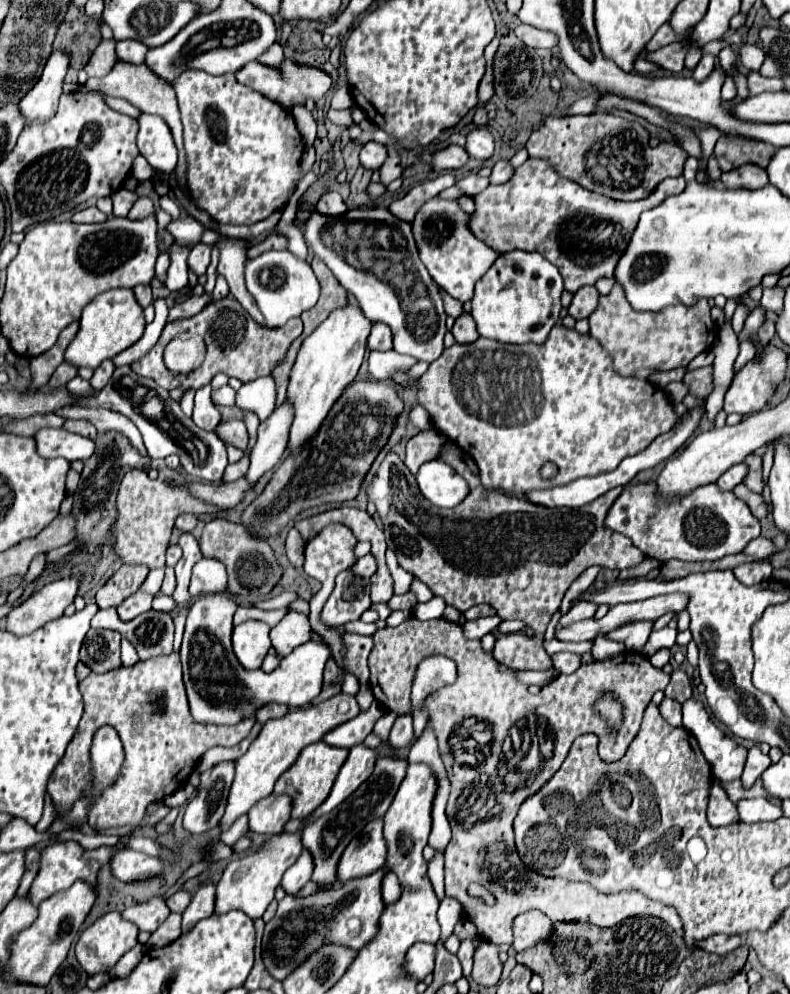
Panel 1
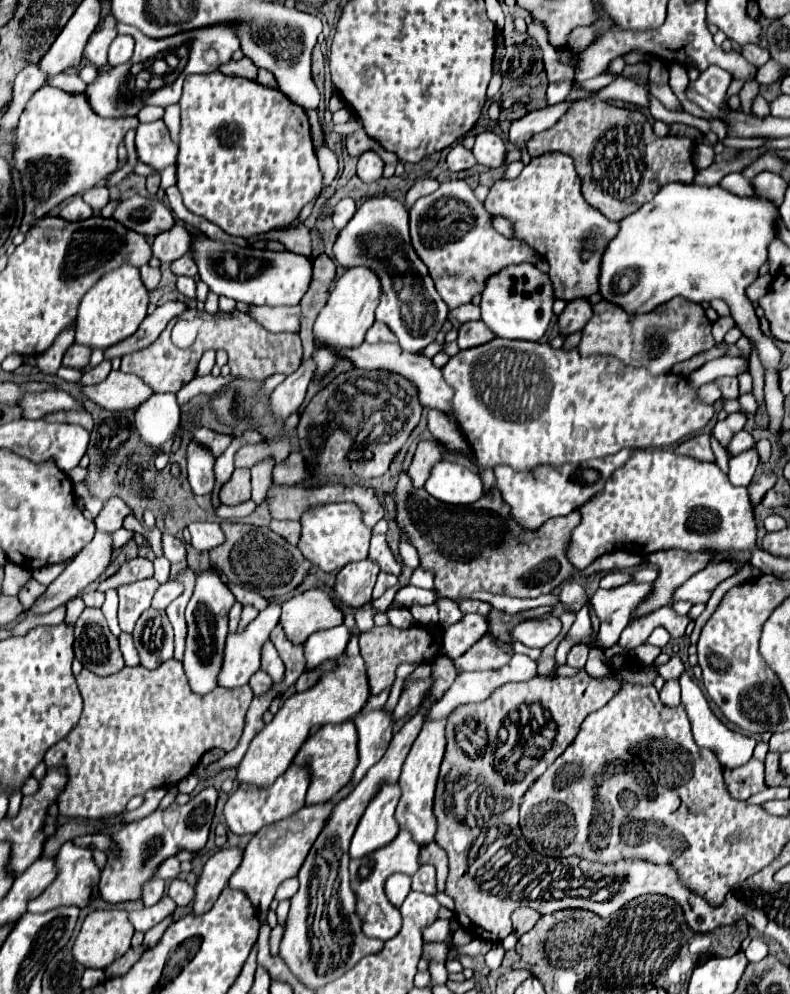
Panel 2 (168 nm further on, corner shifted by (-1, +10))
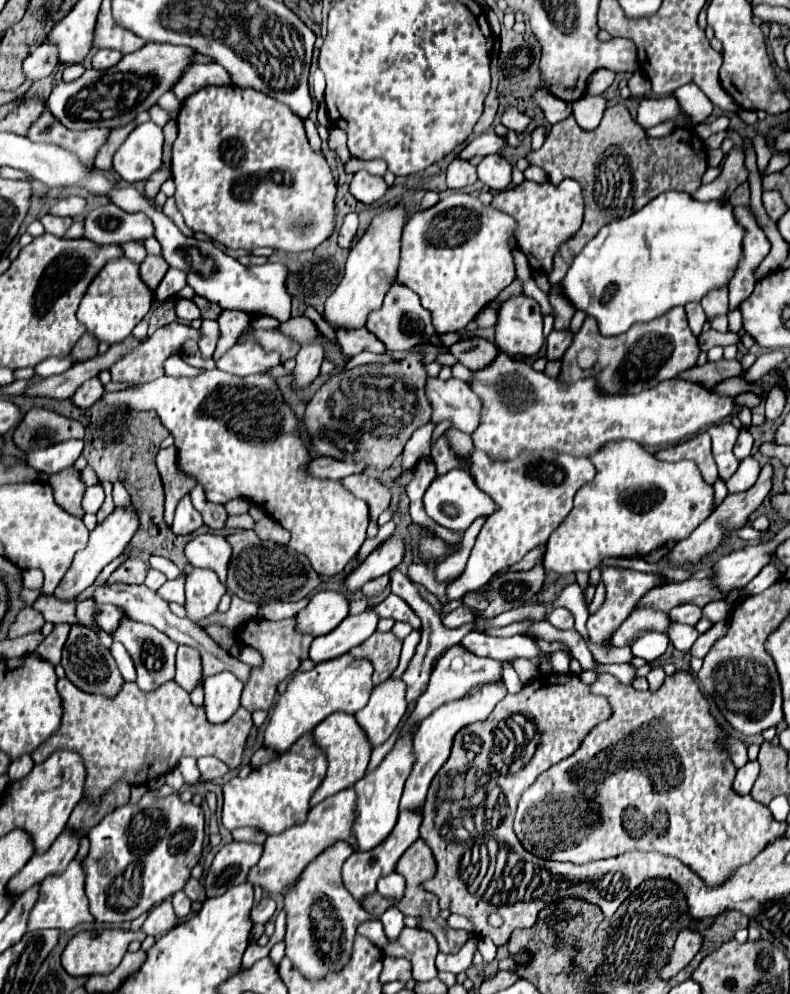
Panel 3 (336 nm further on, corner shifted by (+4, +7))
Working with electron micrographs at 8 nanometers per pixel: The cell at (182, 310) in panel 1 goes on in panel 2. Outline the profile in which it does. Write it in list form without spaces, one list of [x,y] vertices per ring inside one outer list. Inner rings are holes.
[[[168,301],[160,307],[156,307],[154,313],[146,315],[146,319],[140,323],[140,329],[132,337],[128,337],[126,341],[120,341],[120,345],[112,345],[112,349],[104,351],[104,357],[108,357],[108,359],[124,357],[126,353],[148,347],[162,333],[162,329],[168,325],[168,321],[178,317],[186,309],[188,309],[186,301]]]

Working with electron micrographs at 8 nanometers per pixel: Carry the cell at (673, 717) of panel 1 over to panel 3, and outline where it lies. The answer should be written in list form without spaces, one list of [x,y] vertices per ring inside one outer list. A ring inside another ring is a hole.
[[[653,666],[651,672],[647,674],[647,682],[649,682],[649,690],[657,690],[665,680],[665,672],[661,666]]]

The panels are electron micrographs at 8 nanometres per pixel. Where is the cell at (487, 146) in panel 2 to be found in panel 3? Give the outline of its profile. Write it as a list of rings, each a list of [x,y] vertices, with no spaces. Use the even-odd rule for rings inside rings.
[[[499,154],[485,156],[483,162],[477,166],[479,180],[489,186],[491,190],[507,190],[511,184],[511,164],[501,158]]]

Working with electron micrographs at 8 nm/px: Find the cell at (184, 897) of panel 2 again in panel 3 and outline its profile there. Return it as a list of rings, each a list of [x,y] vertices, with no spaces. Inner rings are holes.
[[[177,892],[173,896],[173,908],[175,908],[175,914],[179,918],[185,918],[189,912],[191,912],[191,900],[187,900],[185,892]]]

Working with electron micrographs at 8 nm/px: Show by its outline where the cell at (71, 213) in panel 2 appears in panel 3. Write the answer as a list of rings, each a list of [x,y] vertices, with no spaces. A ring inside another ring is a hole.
[[[45,214],[39,222],[43,224],[45,232],[51,232],[53,236],[63,236],[67,232],[67,228],[73,224],[71,218],[59,218],[59,216],[51,216],[51,214]]]

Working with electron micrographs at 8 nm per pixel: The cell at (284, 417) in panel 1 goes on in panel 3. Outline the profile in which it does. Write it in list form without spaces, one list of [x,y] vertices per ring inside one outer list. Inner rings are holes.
[[[307,342],[301,346],[297,354],[297,366],[293,372],[293,388],[309,386],[317,376],[323,360],[323,346],[321,342]]]

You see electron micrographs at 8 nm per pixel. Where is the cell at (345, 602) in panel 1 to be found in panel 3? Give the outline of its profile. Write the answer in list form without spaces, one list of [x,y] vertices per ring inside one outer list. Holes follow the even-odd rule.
[[[399,534],[389,536],[375,552],[371,552],[367,556],[367,560],[357,570],[353,570],[345,578],[347,588],[349,590],[357,590],[365,582],[369,582],[373,578],[379,578],[383,574],[389,574],[391,570],[395,570],[399,566],[403,556],[405,556],[405,542],[403,542],[403,538]]]

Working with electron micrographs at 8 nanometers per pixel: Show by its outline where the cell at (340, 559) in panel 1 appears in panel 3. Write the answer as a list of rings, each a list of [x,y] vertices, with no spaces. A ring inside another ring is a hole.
[[[209,370],[193,378],[161,376],[153,382],[115,392],[103,394],[107,404],[127,404],[133,410],[155,410],[161,424],[175,438],[177,468],[185,476],[193,476],[205,490],[205,498],[213,504],[227,504],[233,498],[245,498],[265,510],[267,516],[277,520],[285,530],[291,532],[289,548],[309,558],[311,566],[321,576],[335,576],[343,572],[349,560],[355,558],[365,532],[369,526],[367,502],[353,496],[339,480],[321,480],[307,474],[307,464],[313,460],[305,448],[297,430],[299,418],[285,402],[277,382],[269,374],[253,374],[239,378],[235,374]]]

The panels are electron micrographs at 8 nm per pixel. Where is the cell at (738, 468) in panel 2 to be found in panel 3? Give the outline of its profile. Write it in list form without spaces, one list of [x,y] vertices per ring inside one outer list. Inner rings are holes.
[[[749,456],[749,458],[741,460],[741,464],[739,464],[739,468],[737,468],[737,472],[735,472],[735,476],[731,476],[731,480],[725,482],[729,494],[737,494],[737,492],[749,490],[749,488],[757,482],[759,470],[761,470],[761,466],[759,466],[759,462],[757,462],[755,458]]]

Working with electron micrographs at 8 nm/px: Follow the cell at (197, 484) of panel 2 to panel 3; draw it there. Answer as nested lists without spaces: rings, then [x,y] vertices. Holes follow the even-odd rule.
[[[185,496],[175,510],[175,520],[171,526],[173,534],[187,536],[187,534],[193,534],[201,526],[203,526],[203,520],[201,520],[199,512],[195,512],[195,508],[191,508],[191,500],[189,500],[189,496]]]

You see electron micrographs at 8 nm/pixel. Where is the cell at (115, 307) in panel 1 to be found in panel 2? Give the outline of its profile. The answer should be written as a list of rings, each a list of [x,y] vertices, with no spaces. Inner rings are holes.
[[[132,265],[118,267],[104,275],[80,301],[78,319],[76,319],[76,343],[88,349],[102,349],[128,339],[136,333],[138,325],[146,317],[148,307],[148,291],[140,281],[140,273]]]

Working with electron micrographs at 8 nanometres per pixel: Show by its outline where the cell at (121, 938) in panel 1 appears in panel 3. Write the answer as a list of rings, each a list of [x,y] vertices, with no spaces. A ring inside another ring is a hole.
[[[101,930],[101,932],[79,932],[73,936],[67,944],[67,948],[61,954],[61,966],[69,976],[93,976],[93,974],[109,974],[113,972],[119,962],[123,960],[129,942],[139,940],[142,942],[146,938],[142,930],[135,932],[125,932],[125,930]]]

